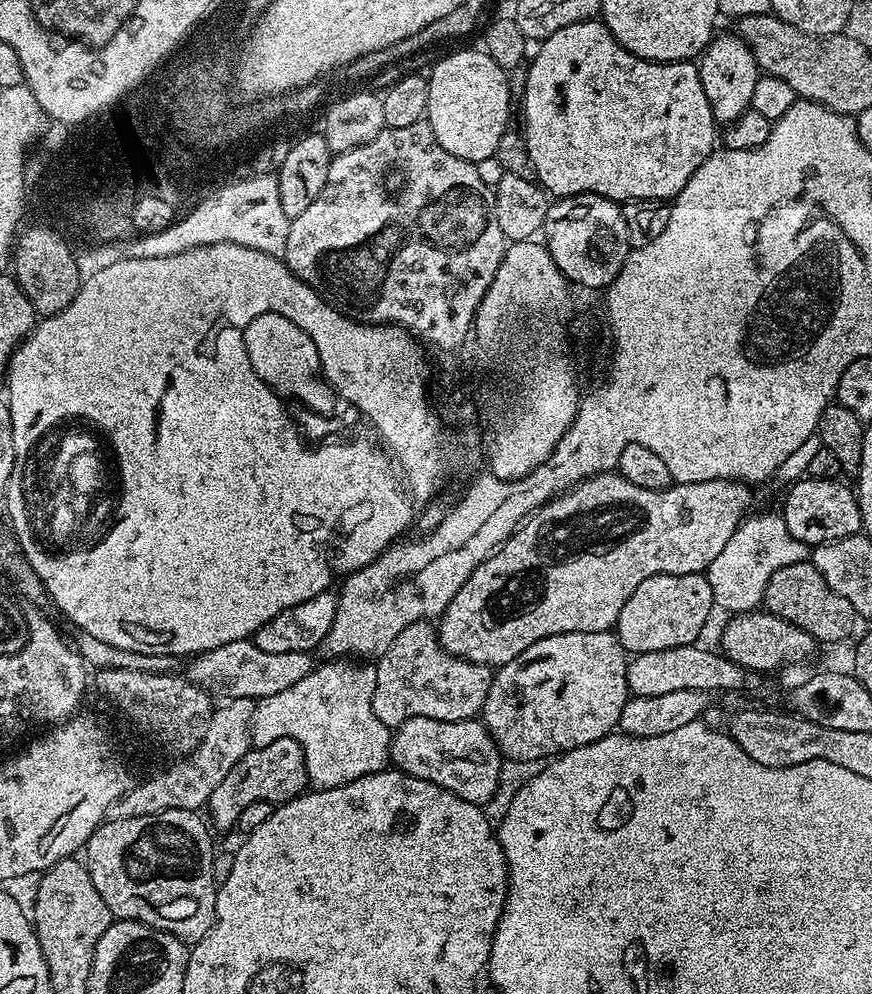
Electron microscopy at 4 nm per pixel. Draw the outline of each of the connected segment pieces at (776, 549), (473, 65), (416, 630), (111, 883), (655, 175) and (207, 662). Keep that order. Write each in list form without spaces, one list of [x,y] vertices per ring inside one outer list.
[[[779,511],[745,516],[738,530],[730,534],[730,542],[722,546],[722,554],[718,554],[718,558],[714,558],[708,567],[706,575],[710,582],[713,605],[717,609],[729,608],[732,614],[759,609],[766,582],[770,582],[774,570],[782,570],[782,566],[808,560],[809,556],[809,545],[798,542],[798,538],[786,530],[786,522]]]
[[[464,48],[461,52],[452,52],[449,56],[444,56],[436,65],[432,72],[427,73],[428,77],[428,115],[426,123],[434,130],[434,138],[450,154],[454,154],[463,160],[477,162],[480,159],[495,156],[498,138],[509,131],[508,107],[514,104],[510,90],[507,88],[508,73],[505,69],[494,62],[482,50],[476,52],[472,48]]]
[[[428,620],[406,626],[375,665],[380,721],[389,730],[401,728],[410,718],[454,722],[479,717],[494,675],[489,665],[475,664],[447,652],[440,645],[437,625]]]
[[[165,808],[163,812],[142,818],[105,819],[86,845],[86,867],[94,882],[94,890],[102,894],[102,902],[110,906],[115,919],[137,920],[151,928],[169,932],[189,946],[197,944],[216,923],[218,880],[212,877],[211,834],[205,817],[199,811]]]
[[[599,19],[574,22],[574,26],[566,26],[558,30],[558,34],[550,34],[539,45],[536,57],[527,65],[528,77],[526,90],[522,99],[524,106],[524,141],[530,154],[532,171],[535,179],[553,197],[573,196],[583,192],[593,192],[605,196],[608,200],[623,202],[625,200],[668,200],[674,198],[686,186],[686,182],[702,166],[707,156],[712,155],[718,144],[718,122],[712,116],[712,107],[706,98],[706,90],[702,90],[700,70],[695,63],[677,62],[675,64],[657,64],[655,60],[643,60],[632,52],[626,51],[614,38],[614,34]]]
[[[251,639],[226,642],[226,646],[218,646],[214,650],[191,657],[186,679],[212,698],[217,696],[224,700],[250,698],[259,702],[265,696],[273,696],[294,686],[294,682],[302,682],[302,678],[306,678],[306,674],[312,672],[314,667],[312,659],[313,657],[306,652],[269,654],[267,650],[258,650],[258,646]]]

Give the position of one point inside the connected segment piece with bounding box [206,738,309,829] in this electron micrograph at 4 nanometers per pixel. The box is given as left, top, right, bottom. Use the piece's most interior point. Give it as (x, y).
(277, 773)

